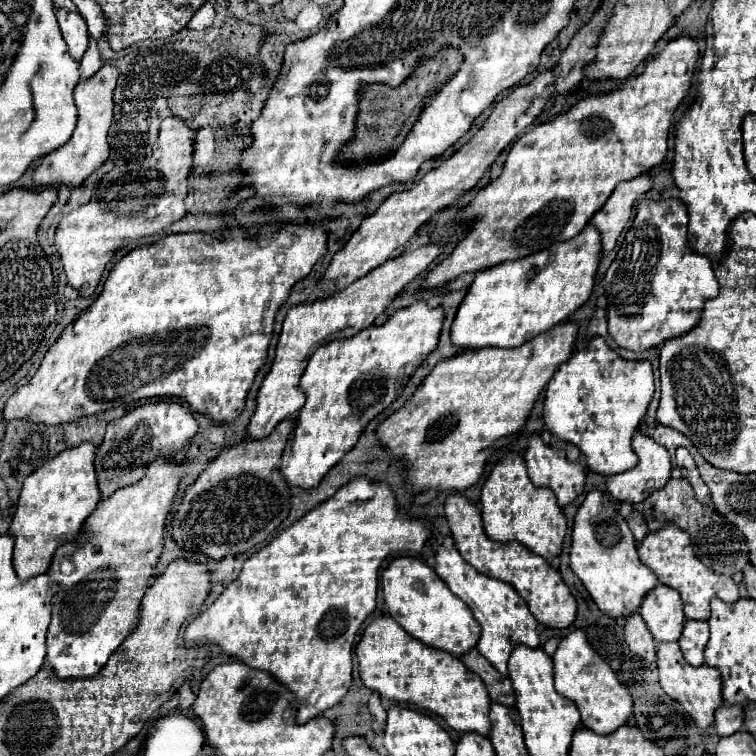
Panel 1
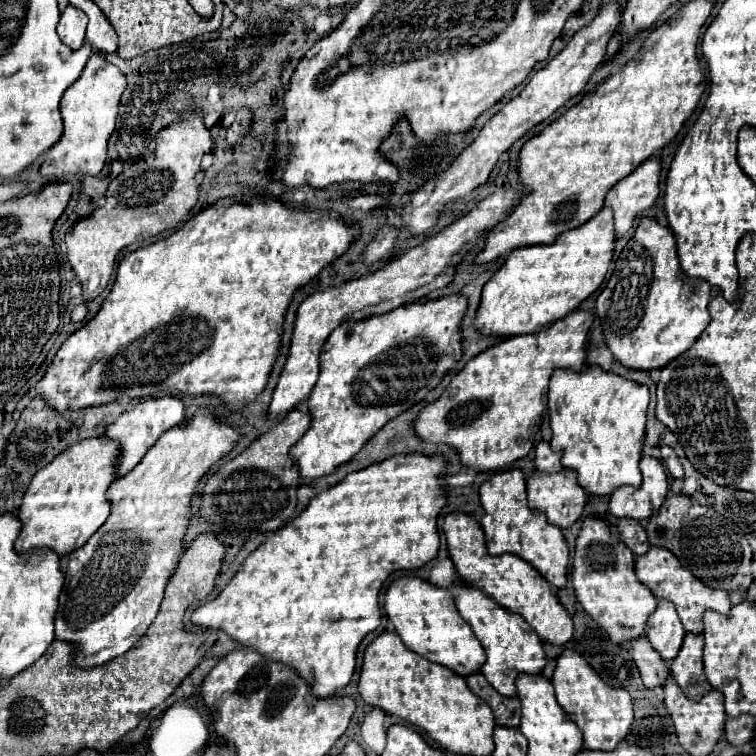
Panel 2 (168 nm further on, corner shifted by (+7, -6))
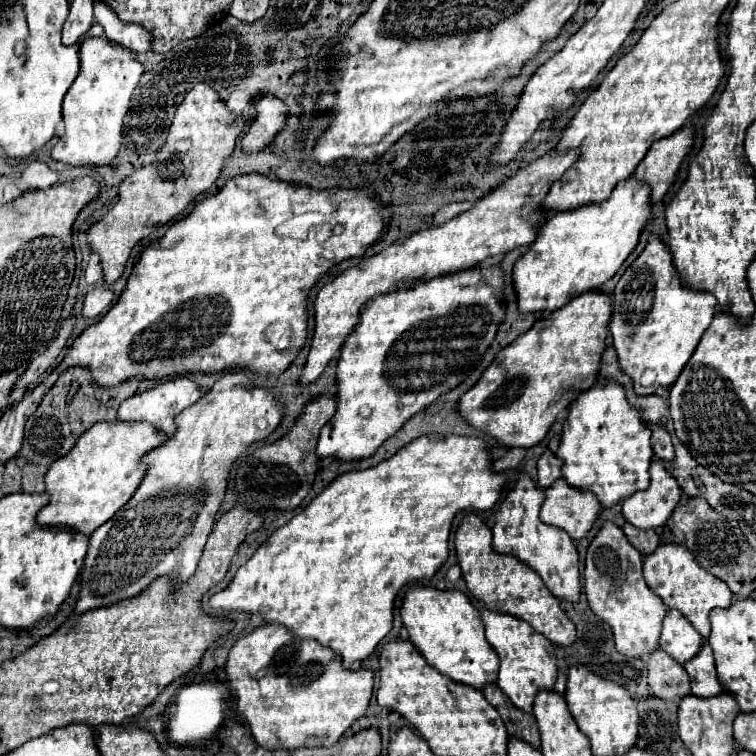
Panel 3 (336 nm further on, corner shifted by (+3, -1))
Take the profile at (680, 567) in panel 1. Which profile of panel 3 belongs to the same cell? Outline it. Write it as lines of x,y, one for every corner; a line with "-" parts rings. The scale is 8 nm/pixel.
659,544
659,548
645,556
643,560
643,576
647,586
661,596
661,600
665,602
667,608
677,608
691,624
693,628
707,638
711,632
711,624
709,624
709,612
713,608
729,608
733,602
733,594
731,590
725,586
725,582
721,582
719,578
711,576
709,572
705,572
695,558
677,544

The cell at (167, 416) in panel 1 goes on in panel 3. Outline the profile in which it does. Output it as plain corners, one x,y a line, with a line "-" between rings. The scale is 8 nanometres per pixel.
175,378
175,380
169,380
165,384
159,384
155,388
149,388
145,392
137,392
133,398
127,398
121,406
119,406
119,420
121,422
149,422
153,424
163,436
165,440
173,434
173,422
175,422
175,416
179,412
183,412
185,408
189,408
191,404
195,404
201,396
199,396
199,386
195,382
191,382
189,378

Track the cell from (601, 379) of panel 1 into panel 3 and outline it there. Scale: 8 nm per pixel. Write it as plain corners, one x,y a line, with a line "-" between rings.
611,378
597,380
569,404
559,450
563,478
577,488
591,490
605,508
649,486
647,470
653,456
651,430
643,422
641,410
629,404
625,388

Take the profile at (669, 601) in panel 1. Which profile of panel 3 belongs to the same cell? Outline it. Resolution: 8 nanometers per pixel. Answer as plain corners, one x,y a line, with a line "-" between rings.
667,610
661,630
661,650
673,656
679,664
689,662
703,644
703,636
693,630
691,622
679,610

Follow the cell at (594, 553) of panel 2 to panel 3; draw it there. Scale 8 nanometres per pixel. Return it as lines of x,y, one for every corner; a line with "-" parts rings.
605,522
587,548
583,570
589,608
611,626
617,650
635,658
659,648
661,622
667,612
663,600
645,584
641,566
641,554
629,544
623,530
613,522

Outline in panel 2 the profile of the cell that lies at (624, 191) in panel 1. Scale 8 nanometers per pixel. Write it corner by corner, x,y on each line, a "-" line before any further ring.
653,155
609,191
605,205
613,207
615,211
617,237
623,237
631,229
633,219
639,217
643,211
651,209
653,203
657,201
659,173
661,173
661,157

